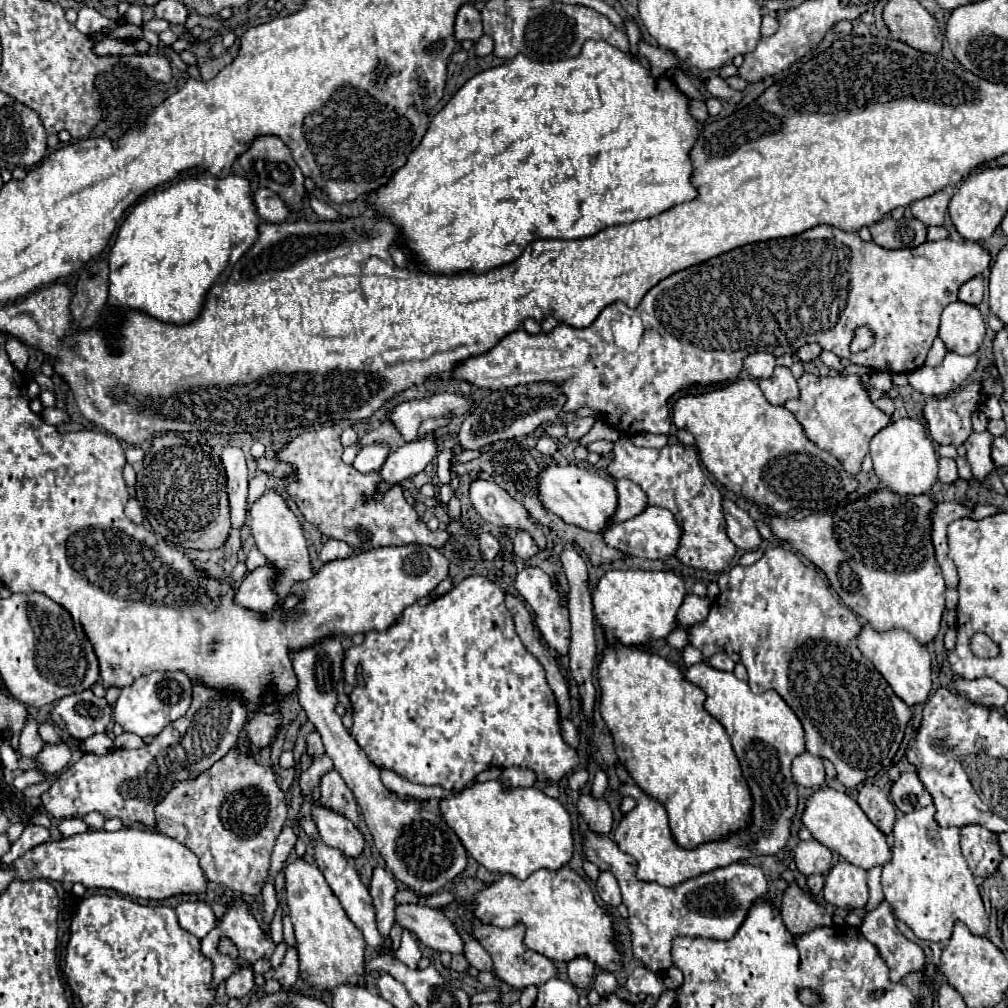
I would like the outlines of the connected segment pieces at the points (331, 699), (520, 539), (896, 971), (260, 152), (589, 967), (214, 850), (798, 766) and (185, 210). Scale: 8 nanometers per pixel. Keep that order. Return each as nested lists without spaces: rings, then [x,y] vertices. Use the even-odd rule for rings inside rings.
[[[327,636],[313,646],[291,652],[293,670],[299,680],[299,704],[307,712],[309,722],[313,722],[313,726],[321,734],[325,752],[333,760],[335,770],[353,790],[363,818],[373,834],[373,842],[387,862],[387,868],[397,880],[413,888],[415,892],[433,894],[465,870],[467,852],[457,834],[445,824],[443,818],[423,810],[417,800],[401,800],[393,792],[389,792],[379,780],[379,768],[367,760],[363,748],[359,748],[353,736],[343,728],[341,718],[335,712],[337,682],[343,678],[343,656],[345,650],[339,636]]]
[[[519,528],[517,534],[515,534],[515,538],[513,538],[513,554],[519,556],[519,558],[523,558],[523,560],[527,560],[527,558],[535,556],[537,552],[539,552],[539,548],[537,548],[533,536],[527,530]]]
[[[887,900],[879,902],[875,910],[863,916],[861,934],[879,948],[879,954],[891,970],[893,982],[899,982],[905,974],[921,970],[925,966],[923,950],[899,932]]]
[[[257,136],[251,146],[247,148],[247,152],[243,152],[239,158],[239,164],[245,172],[245,176],[255,184],[255,186],[263,186],[273,190],[275,194],[279,194],[287,206],[301,210],[301,202],[305,198],[305,188],[303,188],[303,174],[297,168],[291,150],[285,146],[285,142],[279,136]]]
[[[587,956],[573,958],[573,960],[567,964],[567,976],[569,976],[569,982],[571,982],[575,988],[587,990],[587,988],[591,986],[593,976],[595,976],[595,964],[593,964]]]
[[[243,744],[227,752],[227,756],[215,762],[207,772],[203,772],[203,776],[175,784],[175,788],[157,804],[155,814],[157,830],[195,852],[203,864],[203,872],[207,872],[211,882],[245,896],[261,894],[269,874],[269,856],[287,818],[287,802],[285,794],[275,782],[273,770],[259,766],[255,758],[247,754]]]
[[[803,752],[793,760],[793,780],[805,788],[819,788],[825,782],[825,770],[819,756]]]
[[[207,170],[199,176],[187,176],[169,188],[145,196],[133,206],[123,226],[117,232],[109,254],[109,308],[141,310],[157,320],[171,324],[185,324],[199,316],[205,292],[211,284],[229,278],[233,264],[259,238],[259,214],[253,202],[251,184],[245,176],[229,174],[215,178]]]

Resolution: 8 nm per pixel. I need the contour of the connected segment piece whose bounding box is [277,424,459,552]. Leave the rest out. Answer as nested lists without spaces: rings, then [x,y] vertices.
[[[331,424],[313,432],[303,432],[295,436],[287,446],[283,446],[283,450],[279,450],[277,454],[277,460],[281,464],[287,464],[293,468],[293,474],[283,478],[283,494],[287,494],[297,504],[299,512],[305,516],[309,524],[313,524],[323,536],[341,540],[359,552],[367,552],[381,546],[405,546],[405,544],[427,544],[433,548],[443,548],[449,544],[459,546],[459,542],[453,538],[449,530],[439,528],[433,532],[427,528],[427,524],[417,516],[415,508],[405,502],[401,486],[393,484],[387,492],[379,492],[379,484],[383,482],[383,478],[377,470],[363,474],[355,470],[353,464],[345,464],[341,460],[341,454],[343,454],[343,446],[339,442],[341,432],[343,428],[339,424]]]

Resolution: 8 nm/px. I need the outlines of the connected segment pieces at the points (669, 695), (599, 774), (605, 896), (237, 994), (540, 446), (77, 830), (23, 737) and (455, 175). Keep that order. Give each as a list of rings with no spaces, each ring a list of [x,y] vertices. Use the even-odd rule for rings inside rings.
[[[617,640],[611,642],[597,668],[601,688],[599,710],[613,734],[621,764],[643,792],[665,806],[675,842],[683,848],[695,848],[709,840],[719,840],[727,836],[727,832],[735,832],[735,828],[743,828],[751,812],[751,794],[747,792],[747,782],[743,780],[739,760],[731,748],[725,728],[703,708],[705,692],[691,684],[681,668],[671,660],[661,660],[663,658],[657,654],[627,648]]]
[[[598,768],[592,780],[591,793],[595,798],[602,798],[607,787],[608,780],[606,774],[601,768]]]
[[[601,872],[595,888],[597,888],[599,898],[601,898],[607,906],[617,908],[617,906],[621,904],[621,892],[619,892],[617,880],[615,880],[615,876],[613,876],[611,872]]]
[[[241,964],[229,978],[227,978],[227,996],[229,998],[243,998],[255,988],[255,972],[251,964]]]
[[[543,436],[543,438],[539,438],[539,442],[537,442],[535,450],[537,450],[537,452],[541,452],[543,456],[551,456],[551,454],[557,450],[557,444],[555,444],[555,440],[553,440],[553,438]]]
[[[67,818],[67,820],[61,820],[59,822],[59,832],[65,836],[65,838],[69,838],[71,834],[75,836],[75,834],[83,834],[83,832],[87,832],[89,828],[87,828],[87,824],[81,820],[81,818]]]
[[[29,714],[27,722],[19,734],[19,744],[17,744],[17,752],[21,756],[35,756],[35,752],[39,752],[39,748],[43,748],[43,740],[37,734],[37,722],[35,718]]]
[[[587,40],[575,58],[557,60],[557,62],[535,62],[523,54],[515,56],[513,60],[479,72],[473,76],[449,102],[447,106],[437,112],[419,144],[419,148],[409,156],[407,164],[395,172],[391,184],[383,188],[383,192],[373,192],[369,202],[389,216],[395,224],[403,228],[403,240],[411,248],[415,256],[415,264],[409,264],[407,254],[399,248],[391,248],[391,256],[397,266],[413,266],[423,268],[427,272],[439,274],[455,274],[455,272],[485,272],[503,264],[513,262],[521,256],[523,248],[539,238],[587,238],[597,234],[603,228],[617,226],[617,224],[631,224],[635,220],[653,218],[681,202],[689,202],[697,198],[697,188],[693,186],[693,164],[691,164],[691,150],[699,140],[699,126],[697,120],[689,112],[691,100],[677,88],[675,80],[667,74],[651,76],[649,68],[645,68],[633,54],[621,52],[619,48],[611,46],[609,42]]]

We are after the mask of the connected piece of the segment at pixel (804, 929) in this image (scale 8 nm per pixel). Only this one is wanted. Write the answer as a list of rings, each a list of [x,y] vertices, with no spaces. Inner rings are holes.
[[[791,884],[783,896],[781,918],[793,936],[801,936],[815,928],[833,924],[831,914],[821,908],[809,892],[799,890],[797,884]]]

